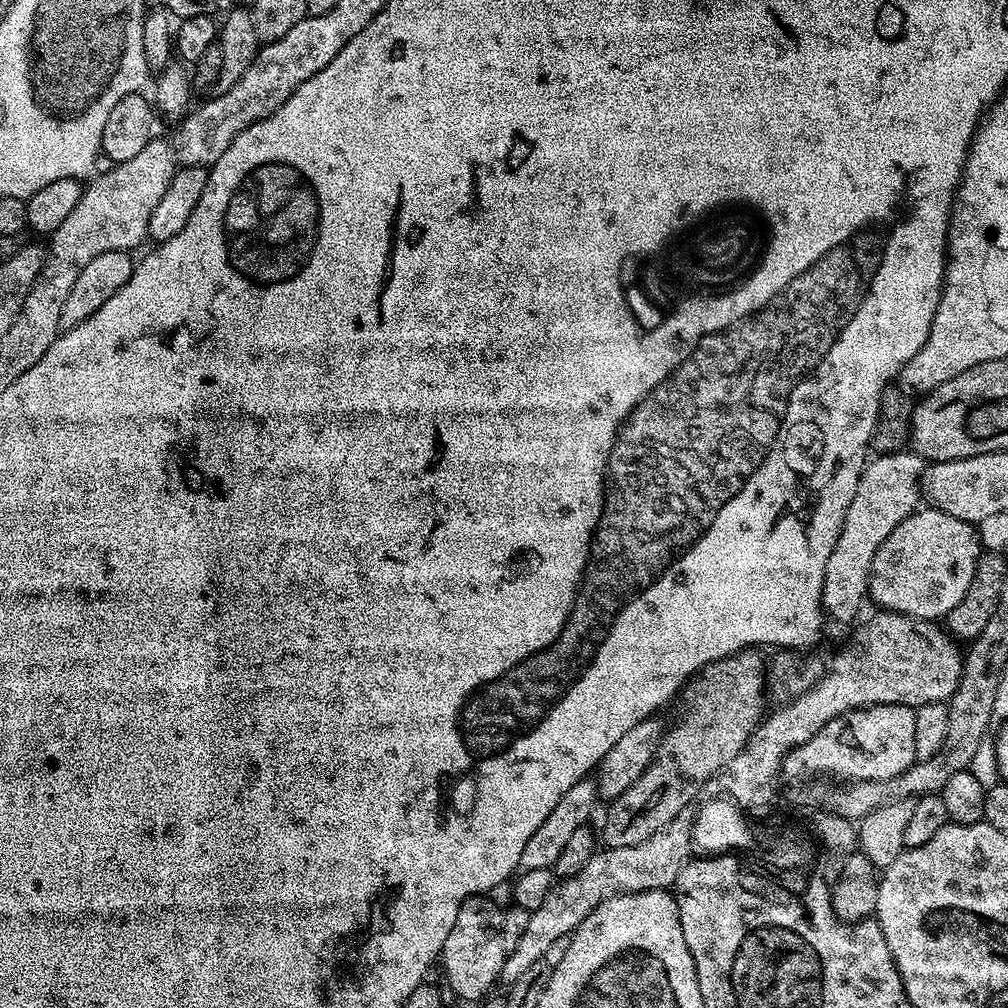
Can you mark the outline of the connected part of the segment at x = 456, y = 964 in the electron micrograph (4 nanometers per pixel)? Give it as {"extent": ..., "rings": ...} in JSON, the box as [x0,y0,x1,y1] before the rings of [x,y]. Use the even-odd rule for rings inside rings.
{"extent":[440,895,506,1001],"rings":[[[487,895],[472,896],[462,902],[462,910],[458,910],[458,918],[450,935],[446,938],[446,946],[440,951],[440,960],[444,964],[444,976],[456,996],[464,1000],[483,1001],[488,992],[501,979],[504,970],[506,949],[502,942],[502,918],[504,908],[488,900]]]}

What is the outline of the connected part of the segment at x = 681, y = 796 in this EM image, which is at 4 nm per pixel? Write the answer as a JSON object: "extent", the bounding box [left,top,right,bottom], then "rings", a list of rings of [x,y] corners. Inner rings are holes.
{"extent":[602,646,766,848],"rings":[[[749,646],[743,648],[741,652],[730,654],[726,658],[722,658],[718,662],[710,662],[701,672],[697,672],[682,689],[682,697],[684,696],[684,709],[680,712],[680,721],[673,726],[669,732],[663,733],[662,739],[656,746],[656,757],[650,762],[650,766],[646,766],[646,770],[642,774],[642,778],[638,778],[638,782],[634,782],[634,786],[630,786],[630,790],[626,790],[616,800],[611,801],[607,805],[608,817],[604,820],[604,836],[602,832],[602,840],[607,847],[617,848],[618,846],[638,846],[638,842],[646,842],[646,838],[650,838],[650,834],[654,834],[658,830],[662,830],[662,826],[666,826],[666,822],[670,822],[678,814],[678,810],[682,810],[682,806],[693,803],[699,797],[700,783],[717,776],[722,769],[725,768],[736,757],[737,754],[746,746],[746,742],[752,737],[752,731],[755,730],[762,722],[765,715],[764,708],[764,672],[766,676],[766,660],[759,656],[755,647]]]}

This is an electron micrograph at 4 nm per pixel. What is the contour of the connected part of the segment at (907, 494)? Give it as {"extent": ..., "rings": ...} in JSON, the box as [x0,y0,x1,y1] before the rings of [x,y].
{"extent":[822,450,926,620],"rings":[[[911,450],[877,455],[865,463],[858,490],[854,490],[854,502],[850,502],[850,510],[846,510],[838,542],[834,542],[834,550],[830,550],[830,559],[826,561],[822,598],[825,613],[831,619],[832,616],[836,620],[854,619],[864,600],[869,599],[868,575],[872,569],[874,554],[878,546],[886,542],[894,526],[898,526],[917,511],[922,500],[920,478],[925,467],[926,461]]]}

